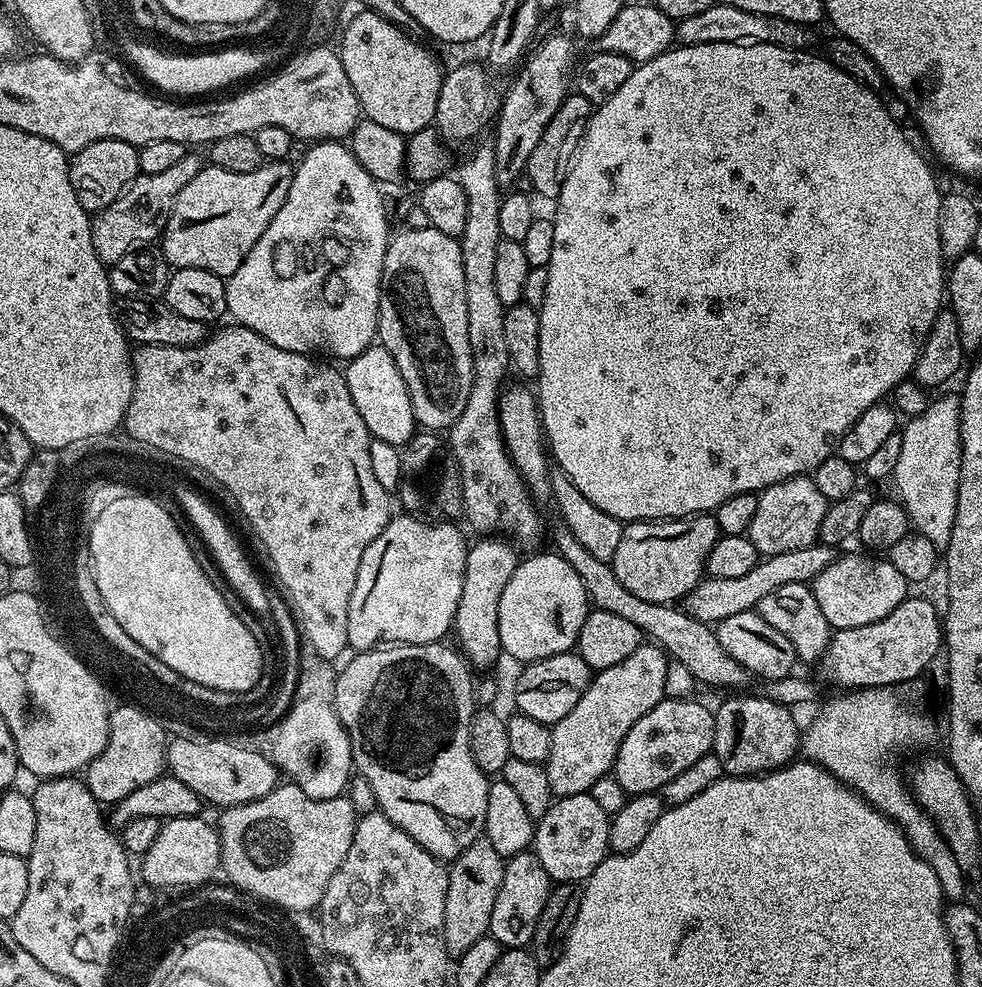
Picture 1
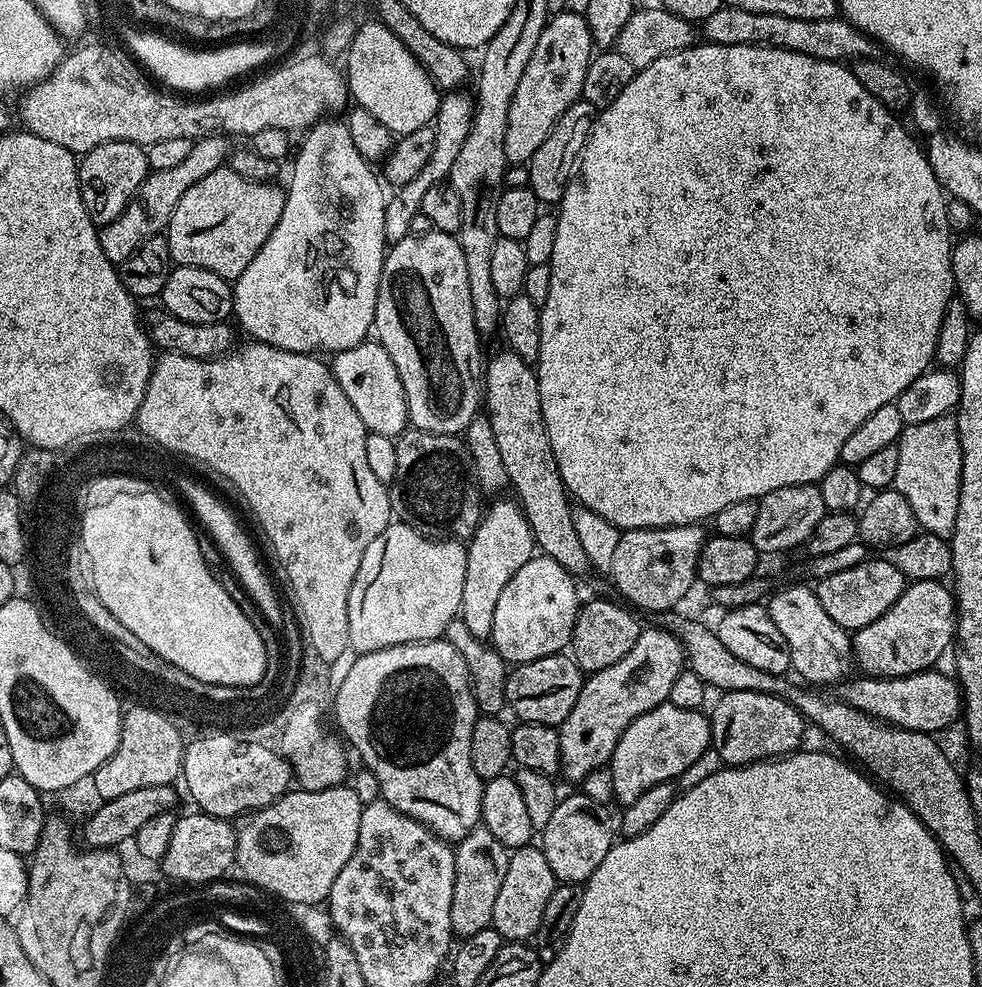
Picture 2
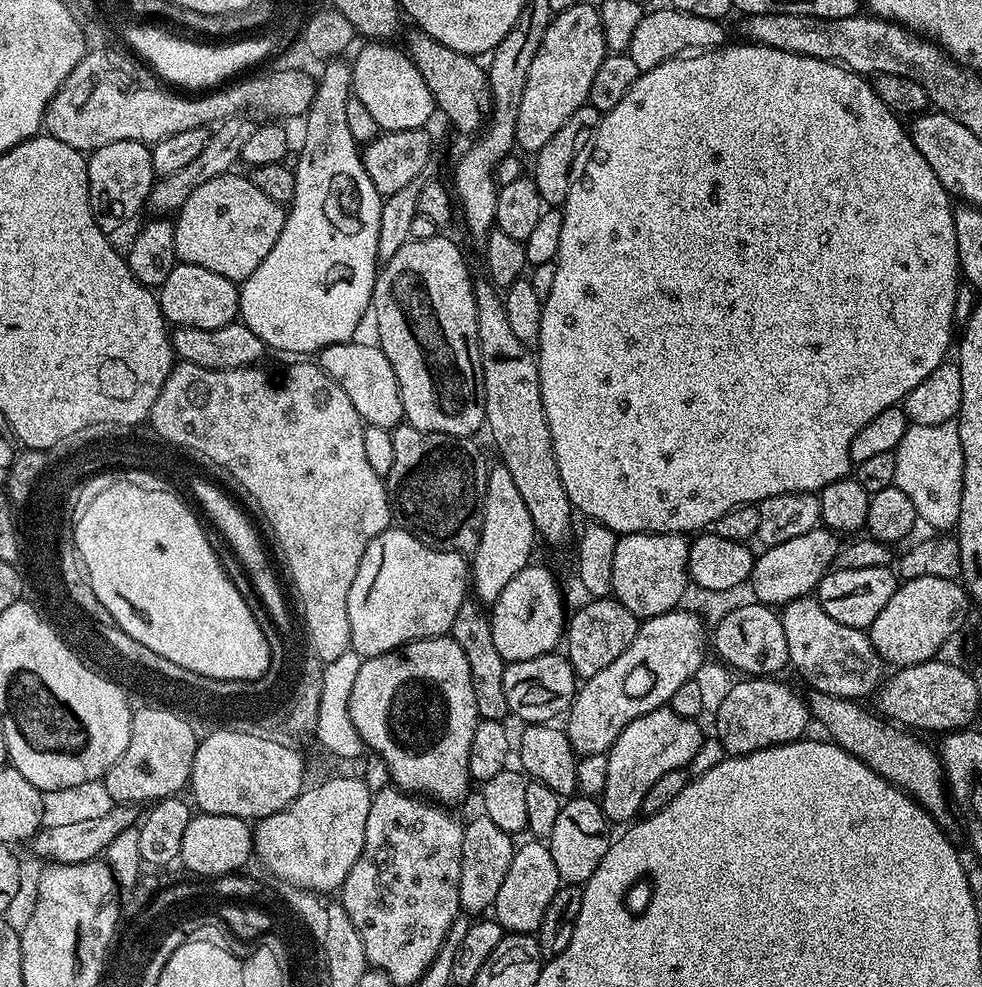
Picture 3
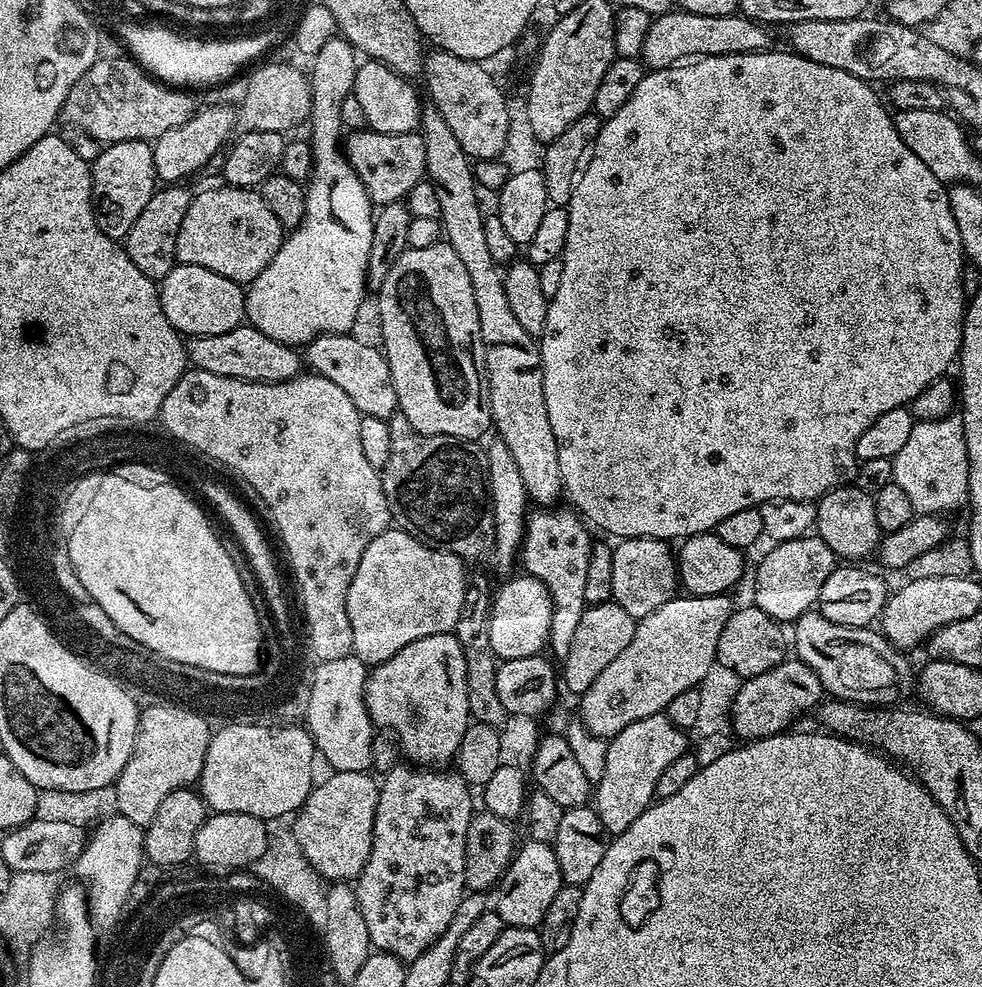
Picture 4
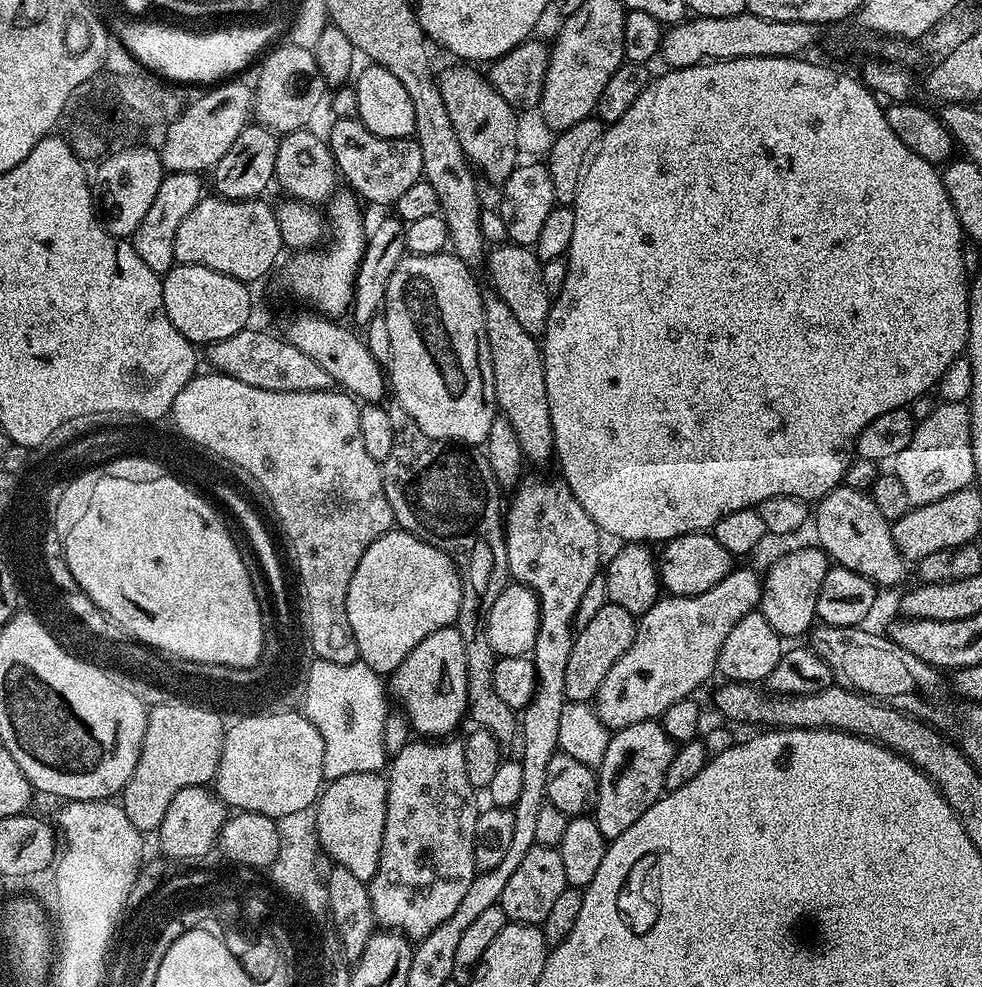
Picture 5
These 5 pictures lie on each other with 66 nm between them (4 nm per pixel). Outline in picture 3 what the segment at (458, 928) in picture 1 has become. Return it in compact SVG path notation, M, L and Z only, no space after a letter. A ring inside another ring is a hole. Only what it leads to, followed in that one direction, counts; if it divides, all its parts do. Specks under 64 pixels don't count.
M477 814L472 821L464 824L462 834L462 878L458 882L458 898L460 907L468 914L484 914L493 907L498 898L498 889L502 886L502 878L506 878L506 870L510 870L510 862L514 851L513 837L494 826L490 818Z

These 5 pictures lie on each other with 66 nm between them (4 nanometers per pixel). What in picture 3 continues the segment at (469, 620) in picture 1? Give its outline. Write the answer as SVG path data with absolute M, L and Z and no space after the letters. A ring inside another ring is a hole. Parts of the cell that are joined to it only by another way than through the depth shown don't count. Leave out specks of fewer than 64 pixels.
M493 463L488 470L482 534L475 552L470 556L470 588L481 605L495 604L502 590L506 590L506 585L514 579L514 574L528 567L533 559L532 547L535 544L538 544L536 527L518 486L514 486L510 470L506 470L504 464Z

